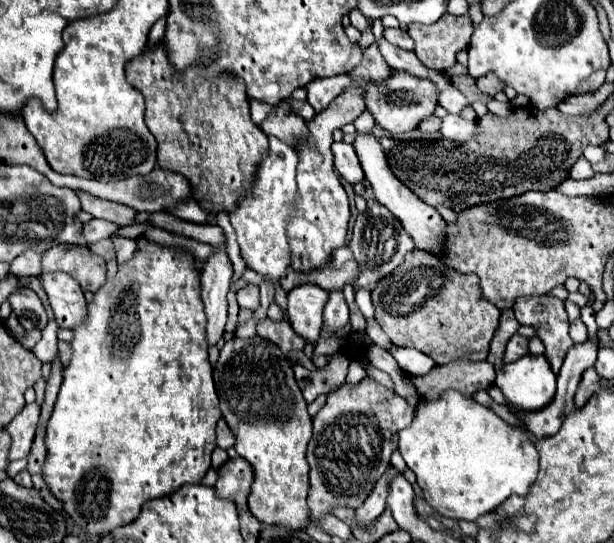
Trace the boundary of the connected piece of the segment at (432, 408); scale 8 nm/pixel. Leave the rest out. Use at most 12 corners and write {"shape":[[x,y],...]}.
{"shape":[[448,389],[400,453],[426,503],[476,519],[538,475],[530,431]]}

